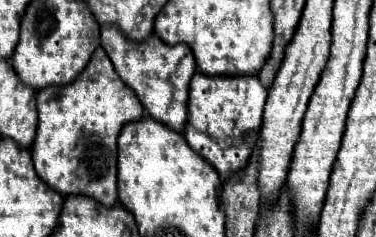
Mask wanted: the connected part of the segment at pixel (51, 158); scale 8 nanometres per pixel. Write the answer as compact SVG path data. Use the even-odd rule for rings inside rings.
M97 48L93 52L89 64L81 72L81 76L73 80L73 84L67 84L65 88L45 88L37 92L37 112L39 112L37 136L31 146L31 156L37 176L61 196L85 194L107 208L115 206L117 204L117 136L125 124L141 120L143 106L133 94L133 90L121 82L105 50Z

